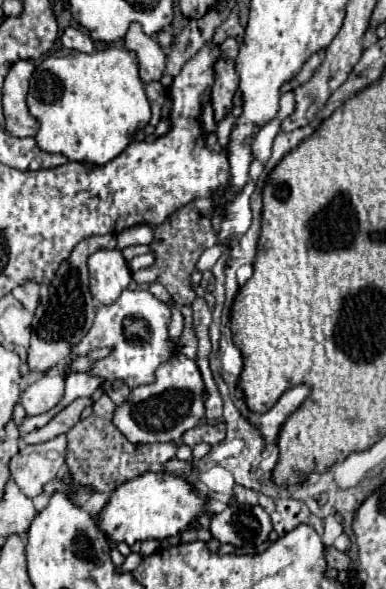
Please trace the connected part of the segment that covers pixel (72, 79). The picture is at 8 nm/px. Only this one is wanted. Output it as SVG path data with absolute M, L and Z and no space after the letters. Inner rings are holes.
M105 48L93 54L85 52L55 52L47 56L33 72L27 106L31 116L39 120L39 132L35 136L37 144L45 152L59 152L65 154L71 162L89 160L97 166L107 164L109 160L117 158L131 142L135 130L141 122L149 122L151 106L145 96L143 82L139 78L137 56L125 48Z

